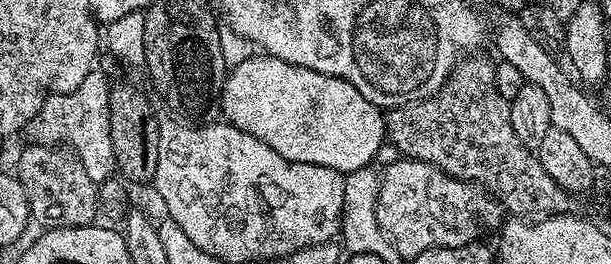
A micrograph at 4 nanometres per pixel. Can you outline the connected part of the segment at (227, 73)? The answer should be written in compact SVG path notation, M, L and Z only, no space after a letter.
M255 52L241 63L227 65L222 70L222 83L218 92L218 117L232 131L256 135L276 143L280 151L296 159L308 159L332 165L349 167L359 164L377 145L380 145L380 113L375 102L366 98L356 87L340 75L318 69L315 65L304 67L280 56Z

